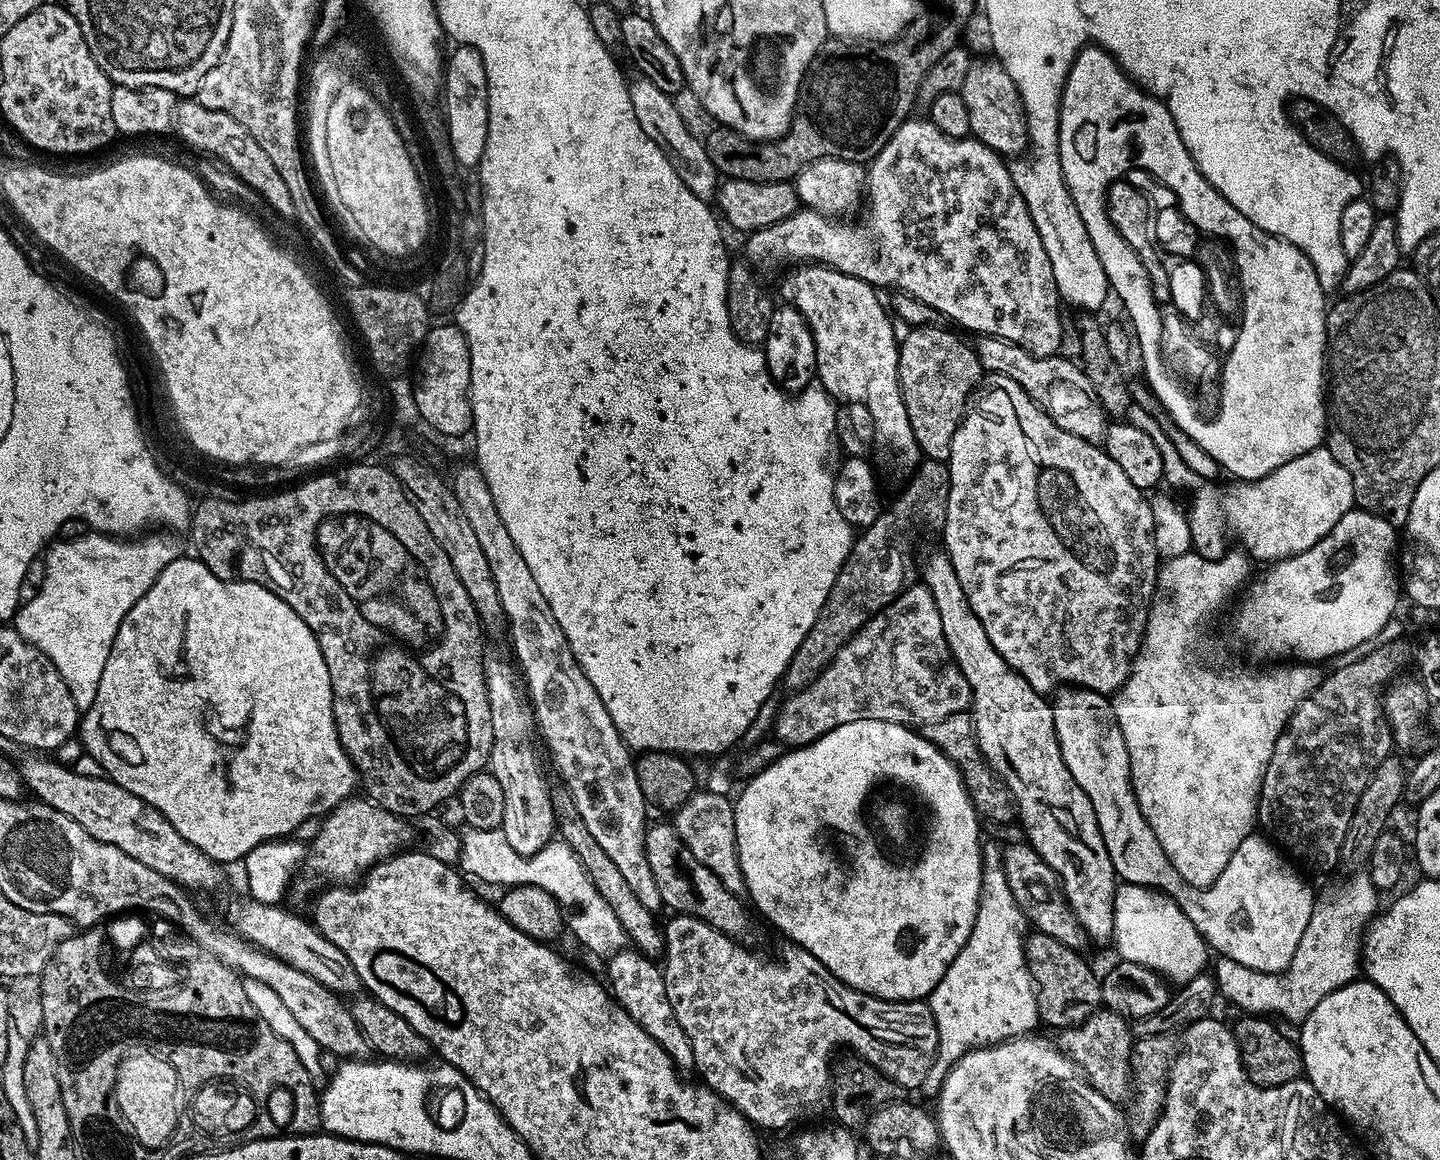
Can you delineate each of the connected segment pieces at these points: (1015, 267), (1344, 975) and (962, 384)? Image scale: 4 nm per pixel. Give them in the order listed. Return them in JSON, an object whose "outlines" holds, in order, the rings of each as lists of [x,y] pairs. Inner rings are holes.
{"outlines":[[[[909,118],[898,126],[898,130],[886,142],[886,146],[866,168],[866,199],[859,213],[860,221],[857,224],[847,224],[844,218],[833,218],[824,216],[815,209],[804,206],[794,213],[790,218],[782,222],[772,224],[769,228],[759,228],[757,232],[747,237],[747,255],[753,261],[761,260],[764,264],[788,264],[793,262],[819,262],[828,265],[829,268],[837,268],[842,274],[857,276],[865,280],[877,290],[884,288],[900,288],[901,293],[914,296],[921,304],[928,304],[935,313],[949,316],[961,324],[961,329],[969,328],[975,334],[985,336],[997,336],[1003,340],[1009,340],[1015,344],[1021,344],[1026,350],[1030,350],[1036,356],[1055,356],[1061,351],[1060,343],[1064,340],[1064,320],[1060,317],[1060,304],[1062,297],[1054,282],[1054,270],[1050,266],[1050,258],[1046,252],[1046,246],[1042,246],[1042,238],[1034,226],[1034,218],[1030,218],[1030,210],[1018,190],[1018,186],[1012,177],[1011,167],[1006,163],[1005,157],[1001,156],[990,146],[975,138],[955,140],[950,138],[931,119],[916,120]]],[[[1364,870],[1348,874],[1337,888],[1329,892],[1321,891],[1287,971],[1279,975],[1260,973],[1236,961],[1217,959],[1214,979],[1219,995],[1237,1004],[1244,1014],[1259,1014],[1264,1018],[1281,1016],[1284,1020],[1303,1022],[1331,997],[1328,996],[1331,992],[1346,987],[1348,983],[1351,985],[1357,979],[1355,976],[1361,975],[1366,929],[1378,912],[1376,896],[1378,889]]],[[[929,322],[922,324],[911,329],[912,332],[908,337],[903,337],[900,345],[900,389],[904,395],[904,401],[906,402],[906,414],[910,414],[910,424],[914,430],[914,436],[920,446],[920,451],[929,460],[943,460],[947,461],[950,454],[950,446],[952,445],[952,439],[954,434],[958,430],[958,426],[962,422],[964,417],[964,410],[970,403],[970,397],[975,393],[981,379],[982,379],[982,365],[980,363],[980,355],[977,354],[975,347],[971,343],[967,344],[962,337],[959,336],[959,331],[951,332],[948,328],[939,328],[936,322]]]]}

